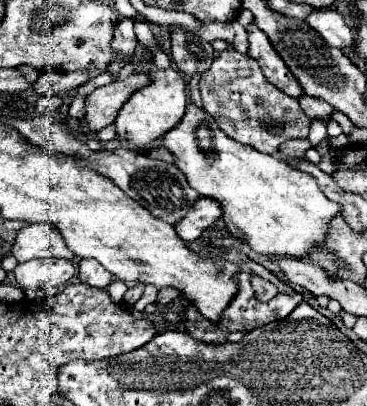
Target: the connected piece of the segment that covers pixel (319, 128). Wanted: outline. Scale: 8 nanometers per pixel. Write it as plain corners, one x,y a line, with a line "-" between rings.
322,119
311,120
308,140
312,147
316,147
327,136
327,122

